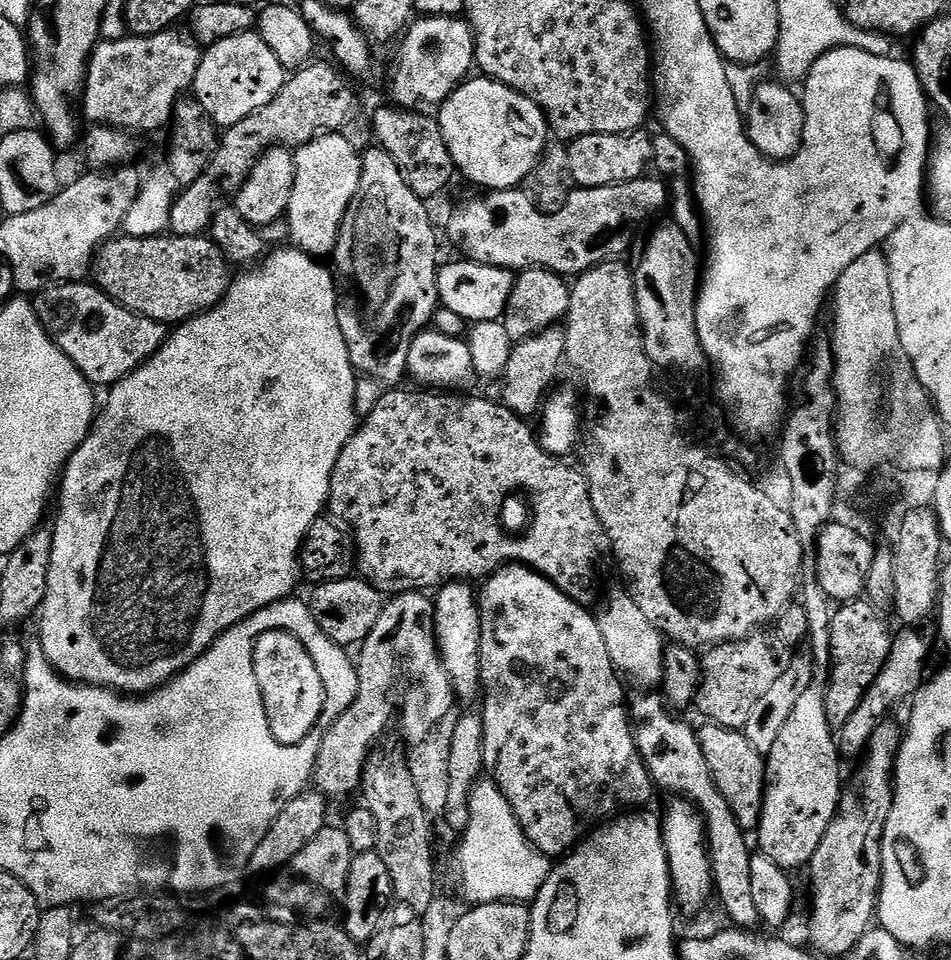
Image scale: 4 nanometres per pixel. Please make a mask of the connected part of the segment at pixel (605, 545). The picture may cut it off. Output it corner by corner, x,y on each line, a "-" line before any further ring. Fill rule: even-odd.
400,390
385,391
384,397
378,402
372,414
362,420
356,433
350,438
338,458
332,475
332,495
330,497
330,512
339,523
347,526
356,541
358,553
358,568
363,579
373,584
381,594
399,594
402,592
418,592
421,590
439,590
449,582
483,582
489,576
506,564
524,564
541,572
547,580
558,586
560,590
574,602
578,602
586,609
600,600
600,587
604,584
604,575
608,572
608,560
613,559
612,543
594,510
594,502
590,498
592,487
588,484
588,477
570,465
564,464
563,459
557,458
545,450
543,443
532,433
532,428
525,417
512,412
503,402
496,404
492,400
483,400
480,396
472,394
441,394
436,390
416,390
420,392
396,392
-
519,488
525,488
536,495
534,500
534,515
530,520
530,527
526,534
509,534
505,532
500,521
504,510
504,503
510,499

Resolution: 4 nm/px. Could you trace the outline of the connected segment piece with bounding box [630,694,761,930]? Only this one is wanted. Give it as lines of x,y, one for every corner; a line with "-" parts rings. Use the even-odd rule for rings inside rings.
644,694
637,704
633,703
630,708
630,715
634,721
634,731
636,734
636,745
640,750
640,757
643,758
644,764
648,768
648,772
652,775
653,785
657,789
660,788
664,792
676,792
677,797
690,800
699,808
704,815
704,823
708,830
708,851
712,858
712,877
714,879
715,893
720,896
722,904
733,925
745,930
752,930
761,923
758,905
754,902
754,885
751,882
752,874
750,866
754,855
753,849
748,849
748,840
746,830
738,822
738,818
734,818
734,810
730,810
730,802
726,802
726,798
722,796
712,774
710,766
706,764
706,754
702,754
702,746
700,745
700,737
697,729
691,728
684,720
672,716
673,709
670,707
669,701
663,695

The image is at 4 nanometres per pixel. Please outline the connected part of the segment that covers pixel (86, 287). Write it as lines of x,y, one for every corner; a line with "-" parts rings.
92,282
56,284
34,296
46,334
92,385
111,386
142,367
168,341
169,325
126,310

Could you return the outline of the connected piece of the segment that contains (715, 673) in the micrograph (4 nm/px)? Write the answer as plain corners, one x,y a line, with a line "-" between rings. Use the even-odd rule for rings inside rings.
753,634
732,644
718,644
703,653
702,679
694,704
700,707
705,721
737,730
747,729
747,724
751,725
757,715
756,707
760,703
763,705
775,693
794,652
776,635
760,635

